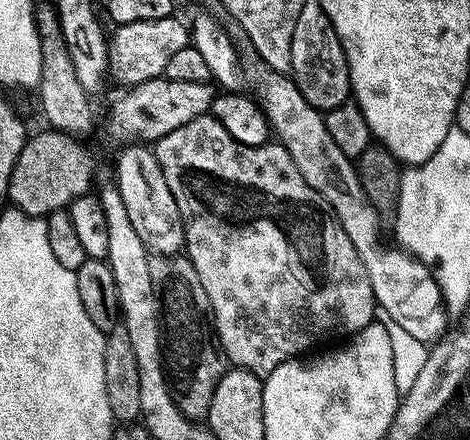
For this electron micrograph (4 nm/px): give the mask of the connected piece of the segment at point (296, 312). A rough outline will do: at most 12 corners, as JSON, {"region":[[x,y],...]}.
{"region":[[209,113],[154,150],[229,364],[377,318],[279,142]]}

